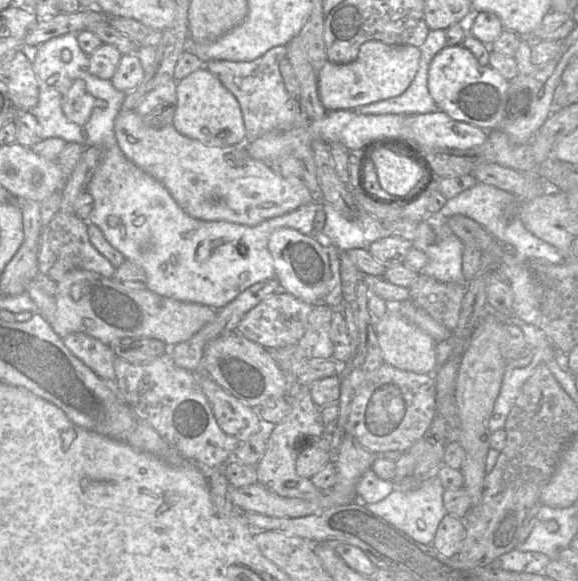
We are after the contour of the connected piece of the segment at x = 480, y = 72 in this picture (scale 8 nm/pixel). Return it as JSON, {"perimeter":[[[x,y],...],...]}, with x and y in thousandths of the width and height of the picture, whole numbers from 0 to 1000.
{"perimeter":[[[772,77],[747,102],[740,120],[740,155],[760,189],[791,208],[837,225],[862,224],[874,198],[881,139],[862,122],[832,114],[801,77]]]}

